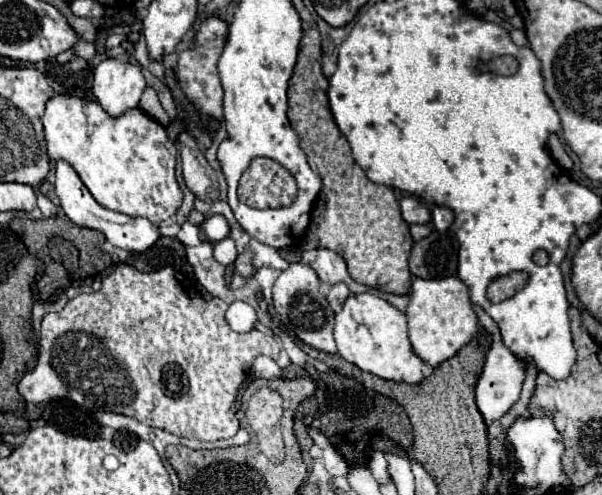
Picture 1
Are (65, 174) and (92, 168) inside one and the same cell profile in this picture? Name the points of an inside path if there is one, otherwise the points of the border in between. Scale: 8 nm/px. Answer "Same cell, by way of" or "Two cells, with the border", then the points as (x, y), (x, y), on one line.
Two cells, with the border (56, 161), (65, 160), (68, 162), (76, 170), (82, 182), (84, 182), (84, 186), (90, 190), (90, 194), (94, 196), (96, 202), (104, 206)

